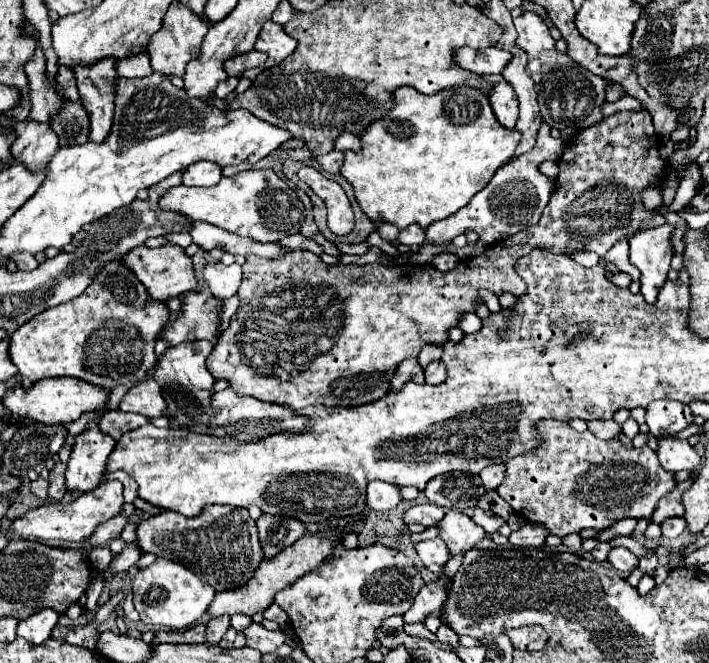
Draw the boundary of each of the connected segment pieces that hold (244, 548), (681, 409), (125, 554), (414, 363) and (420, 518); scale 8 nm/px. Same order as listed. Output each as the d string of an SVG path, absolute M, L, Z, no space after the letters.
M206 506L196 518L186 518L174 510L164 510L140 522L136 534L142 552L184 564L198 578L206 580L216 592L234 590L246 584L264 558L256 522L248 516L246 508L236 506Z
M654 400L646 406L646 424L654 436L678 434L692 424L692 410L682 402Z
M128 542L126 548L114 558L114 562L110 562L110 570L112 570L112 574L118 576L118 574L122 574L122 572L128 572L140 556L142 556L142 554L140 554L140 548L138 548L136 544Z
M406 358L398 368L396 368L396 372L394 372L394 376L392 376L392 390L398 390L398 388L402 388L402 384L406 384L408 380L414 380L414 382L422 382L424 384L424 370L422 370L422 366L418 364L418 360L416 358Z
M420 504L412 506L404 514L404 522L414 522L414 524L424 524L424 526L434 526L438 520L444 517L443 508L434 504Z

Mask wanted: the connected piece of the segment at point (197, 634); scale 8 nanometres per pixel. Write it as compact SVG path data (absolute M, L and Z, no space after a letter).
M198 624L184 632L166 632L160 630L154 634L154 644L172 642L172 644L204 644L206 642L206 626Z

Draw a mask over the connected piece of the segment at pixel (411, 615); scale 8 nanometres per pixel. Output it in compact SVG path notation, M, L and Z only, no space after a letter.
M456 556L454 560L450 560L444 568L444 576L440 574L436 582L430 582L430 584L424 584L422 590L418 592L414 604L410 610L404 612L404 622L424 622L424 618L428 614L436 614L440 612L442 604L446 602L446 582L452 580L452 574L456 572L458 564L462 562L462 556Z

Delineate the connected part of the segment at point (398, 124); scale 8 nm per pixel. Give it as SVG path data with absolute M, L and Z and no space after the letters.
M402 86L394 92L394 106L360 134L362 148L358 152L344 152L346 158L340 174L352 184L360 210L370 220L378 220L380 216L382 222L396 224L398 228L410 224L428 228L432 222L444 220L464 208L490 182L490 176L510 160L518 140L516 130L502 128L494 120L488 98L476 88L446 88L426 96L412 86Z

